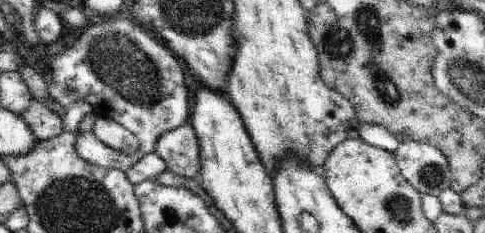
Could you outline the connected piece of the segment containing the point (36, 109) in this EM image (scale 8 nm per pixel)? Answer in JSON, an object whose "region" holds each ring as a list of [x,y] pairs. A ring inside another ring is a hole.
{"region":[[[35,98],[31,100],[30,108],[21,117],[40,140],[57,137],[63,130],[61,117]]]}

